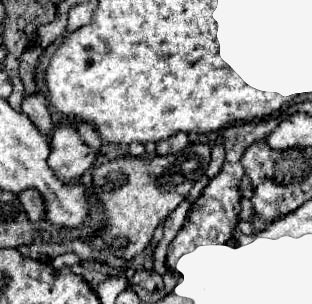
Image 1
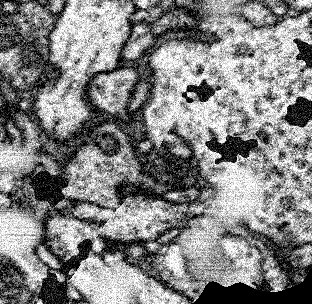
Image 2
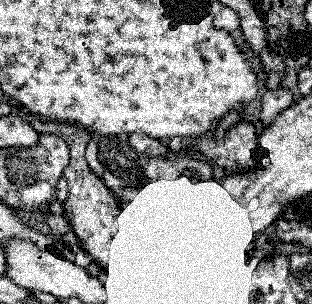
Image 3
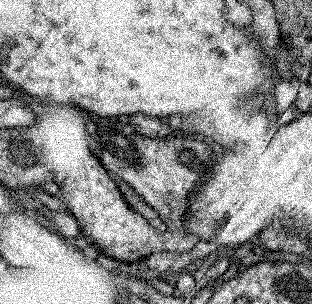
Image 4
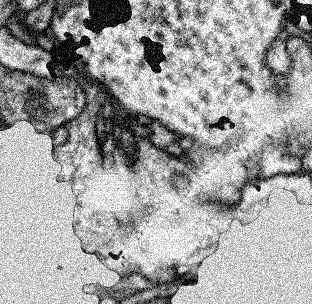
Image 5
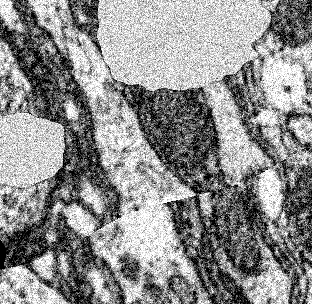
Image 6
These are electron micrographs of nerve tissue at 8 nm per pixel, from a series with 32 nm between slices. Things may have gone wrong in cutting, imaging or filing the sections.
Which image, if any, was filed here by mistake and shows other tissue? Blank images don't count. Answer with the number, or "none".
6

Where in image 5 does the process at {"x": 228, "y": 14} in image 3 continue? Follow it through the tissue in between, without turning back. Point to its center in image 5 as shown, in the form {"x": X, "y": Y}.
{"x": 275, "y": 58}

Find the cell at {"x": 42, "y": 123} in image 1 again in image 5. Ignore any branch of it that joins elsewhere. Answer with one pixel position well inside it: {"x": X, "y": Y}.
{"x": 277, "y": 159}

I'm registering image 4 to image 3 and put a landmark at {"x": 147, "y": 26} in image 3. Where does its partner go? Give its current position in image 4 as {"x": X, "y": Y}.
{"x": 162, "y": 18}

